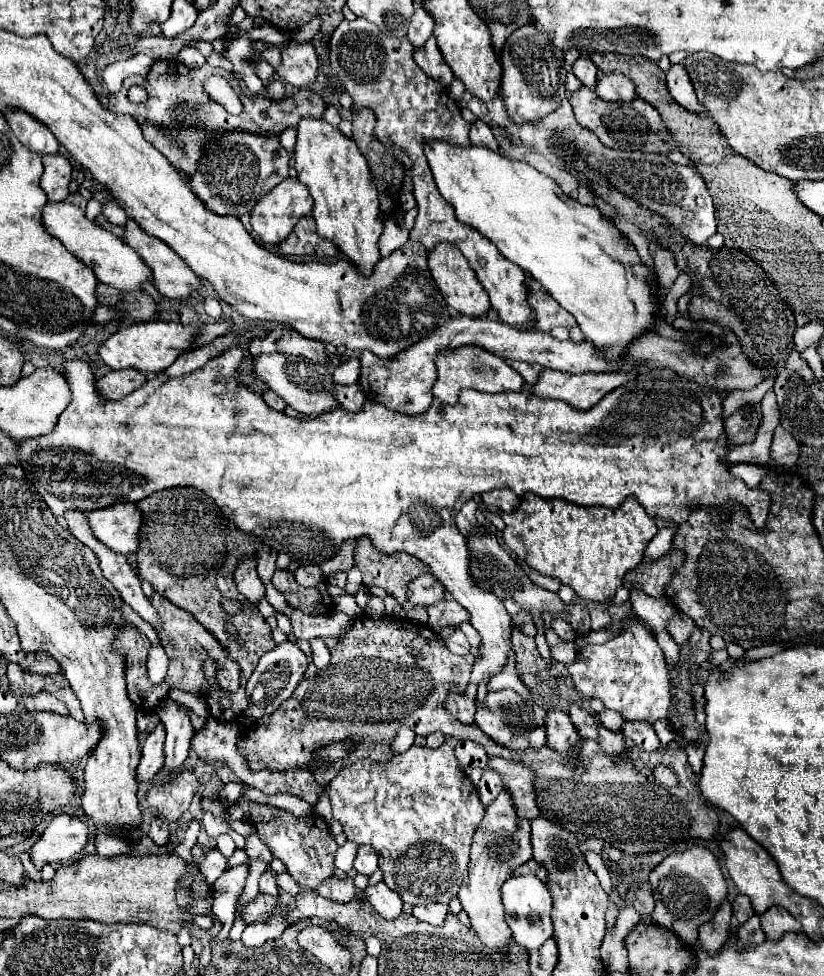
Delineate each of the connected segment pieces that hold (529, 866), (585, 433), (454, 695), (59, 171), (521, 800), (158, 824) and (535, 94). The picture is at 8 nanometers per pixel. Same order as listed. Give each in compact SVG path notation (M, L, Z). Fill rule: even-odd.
M529 860L529 862L525 862L525 864L521 864L521 866L517 866L517 870L513 870L513 874L521 874L521 876L527 876L527 874L535 874L539 880L545 880L547 878L547 872L545 872L545 868L541 866L541 864L537 864L537 862L533 862L533 860Z
M233 346L225 354L209 360L203 368L199 368L195 372L189 372L185 376L167 378L165 374L159 374L159 376L147 380L139 390L131 392L129 396L125 396L125 398L121 398L117 402L101 398L101 394L95 390L95 382L97 382L95 374L93 374L91 366L85 360L79 360L79 358L65 360L59 370L65 376L65 380L69 382L73 400L67 406L67 410L59 416L57 426L49 434L37 436L37 438L27 438L27 440L21 440L17 444L19 466L25 470L27 480L43 496L43 500L47 502L47 506L49 506L49 510L53 512L55 518L65 516L65 512L69 512L69 510L89 512L89 510L109 508L109 506L113 506L117 502L139 502L139 500L143 500L143 498L147 498L153 492L159 492L163 488L195 486L195 488L203 490L207 496L211 496L217 502L217 506L221 508L221 512L227 514L241 530L255 532L273 550L285 550L293 560L299 562L299 566L303 566L303 564L321 564L323 560L331 558L339 550L339 546L341 546L343 540L347 540L347 538L361 538L361 536L369 536L373 540L373 544L377 546L377 550L381 550L385 554L407 552L407 554L423 560L431 568L431 572L443 582L443 586L449 590L449 594L471 614L469 622L471 622L471 626L483 638L481 646L479 646L479 656L475 656L475 664L473 664L473 670L471 670L471 682L473 684L479 684L485 678L497 676L507 666L509 654L513 652L513 644L511 644L511 616L507 614L503 602L493 592L483 590L483 588L477 586L477 582L475 582L475 578L471 576L471 570L469 570L467 538L463 534L459 534L459 530L455 526L455 516L457 516L459 508L467 500L471 500L475 494L483 494L483 492L489 492L493 488L509 486L511 490L515 490L517 496L523 496L525 492L533 492L533 494L537 494L541 498L563 498L563 500L569 500L569 502L579 504L579 506L607 506L607 508L617 508L617 506L621 506L621 502L627 496L635 496L643 504L643 508L647 510L647 514L651 518L673 520L677 524L681 524L681 522L687 520L687 514L691 510L691 502L697 504L697 506L707 506L707 508L709 506L723 508L727 500L737 500L743 506L747 506L747 510L749 510L751 520L753 520L755 526L763 526L765 518L767 518L767 512L769 512L769 494L765 494L759 488L757 490L747 488L743 480L733 478L727 472L727 464L721 460L731 446L727 444L727 438L725 438L725 432L723 432L721 398L719 398L719 394L717 392L709 392L709 396L707 396L705 390L697 382L691 382L689 378L681 378L673 370L649 370L649 372L641 372L639 376L635 376L627 384L623 384L623 386L615 388L613 392L609 392L597 406L593 406L593 408L589 408L585 412L583 410L575 410L575 408L571 408L569 404L565 404L561 400L545 400L545 398L531 396L531 392L527 392L527 390L521 390L517 394L515 392L483 394L483 392L477 392L477 390L461 390L459 402L455 406L443 404L439 398L433 398L431 408L425 414L421 414L421 416L403 416L403 414L387 410L383 404L367 400L359 412L347 412L343 408L337 408L337 410L331 410L327 414L321 414L321 418L309 418L307 422L301 422L299 418L291 418L285 412L277 412L277 410L269 408L261 396L251 394L247 388L237 386L233 382L233 374L243 364L243 360L245 360L243 348L241 346ZM633 428L645 428L645 434L637 434Z
M451 690L449 698L445 700L445 708L459 720L465 724L475 724L473 722L473 714L477 710L477 704L473 698L467 698L465 694L459 694L457 690Z
M47 154L43 156L45 172L41 176L41 188L47 192L49 200L65 200L69 196L71 182L71 162L63 154Z
M489 758L489 766L503 776L503 786L511 792L513 804L521 818L533 820L539 816L535 794L533 794L533 770L521 766L521 762L509 762L505 758Z
M155 818L155 820L151 822L151 826L149 826L147 836L149 836L157 846L163 846L163 844L167 842L167 838L169 838L169 826L167 826L167 822L161 820L161 818Z
M531 24L521 26L505 40L505 46L501 50L501 64L503 64L503 80L501 80L503 102L509 118L515 124L539 122L541 118L545 118L547 114L551 114L561 106L565 98L567 70L563 62L563 52L551 44L549 34L535 30Z

